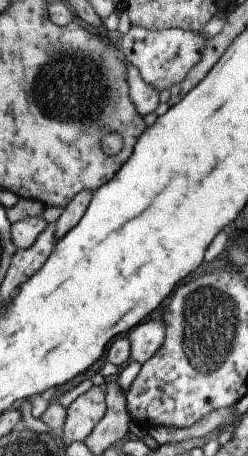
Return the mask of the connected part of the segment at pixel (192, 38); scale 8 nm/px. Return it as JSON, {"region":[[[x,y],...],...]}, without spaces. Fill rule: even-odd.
{"region":[[[131,26],[127,34],[117,36],[119,48],[125,52],[127,62],[139,70],[141,78],[151,84],[155,90],[171,90],[171,86],[185,80],[187,72],[203,58],[207,38],[199,32],[185,32],[185,30],[163,30],[153,32],[147,28]]]}

